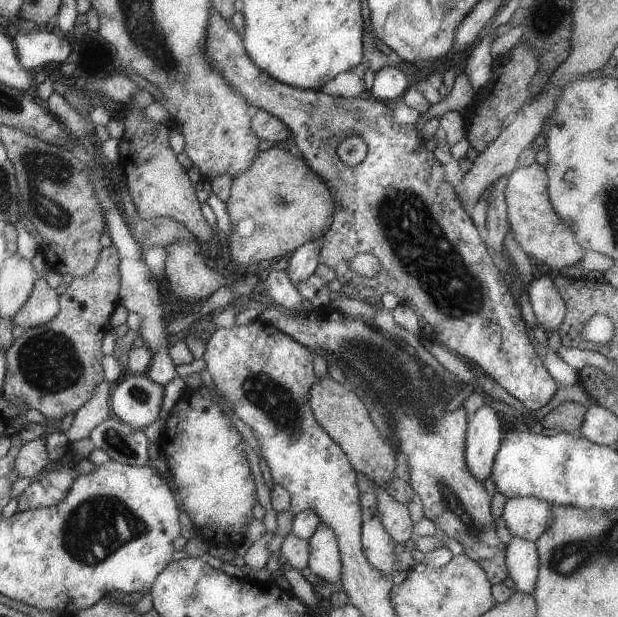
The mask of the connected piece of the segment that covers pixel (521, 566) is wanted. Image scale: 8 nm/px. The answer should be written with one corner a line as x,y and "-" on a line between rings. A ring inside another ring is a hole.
512,536
507,546
507,567
516,591
532,594
537,589
541,567
536,543

